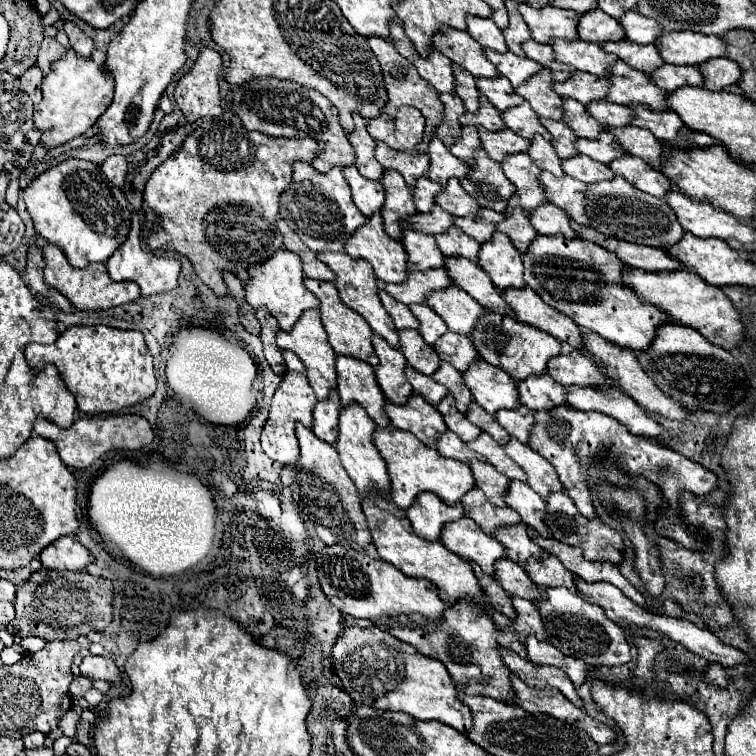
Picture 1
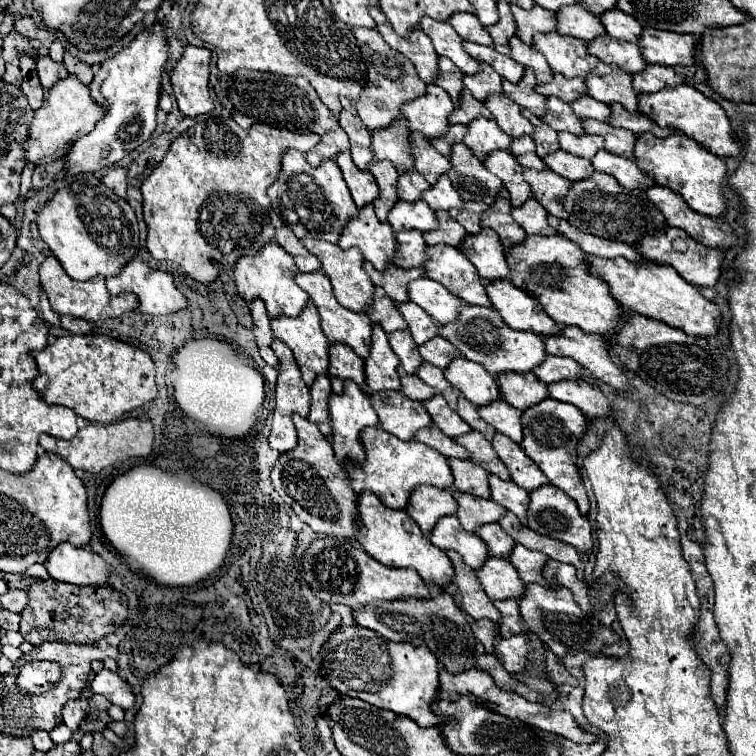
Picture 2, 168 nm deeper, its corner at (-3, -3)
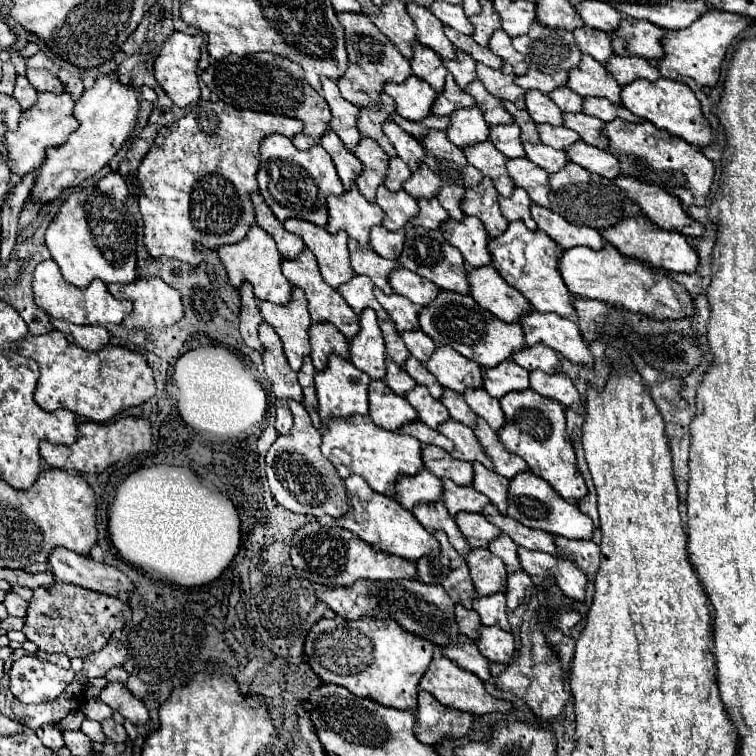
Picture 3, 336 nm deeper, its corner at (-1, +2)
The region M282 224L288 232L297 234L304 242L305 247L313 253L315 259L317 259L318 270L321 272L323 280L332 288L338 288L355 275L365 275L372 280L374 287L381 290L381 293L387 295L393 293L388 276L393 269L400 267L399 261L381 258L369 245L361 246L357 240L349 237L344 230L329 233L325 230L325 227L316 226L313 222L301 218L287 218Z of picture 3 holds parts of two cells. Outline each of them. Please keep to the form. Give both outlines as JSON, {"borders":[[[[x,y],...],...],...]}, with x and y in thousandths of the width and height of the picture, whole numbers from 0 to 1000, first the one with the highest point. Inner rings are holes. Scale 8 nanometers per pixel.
{"borders":[[[[380,288],[374,300],[393,310],[419,343],[421,357],[427,370],[439,381],[447,381],[470,365],[463,351],[460,316],[455,304],[435,308],[430,300],[418,299],[414,294],[398,288]]],[[[464,313],[460,316],[460,331],[464,356],[470,364],[488,366],[495,380],[504,384],[504,388],[512,390],[520,388],[513,365],[520,356],[529,353],[528,345],[504,341],[488,324],[478,325],[472,317]]]]}

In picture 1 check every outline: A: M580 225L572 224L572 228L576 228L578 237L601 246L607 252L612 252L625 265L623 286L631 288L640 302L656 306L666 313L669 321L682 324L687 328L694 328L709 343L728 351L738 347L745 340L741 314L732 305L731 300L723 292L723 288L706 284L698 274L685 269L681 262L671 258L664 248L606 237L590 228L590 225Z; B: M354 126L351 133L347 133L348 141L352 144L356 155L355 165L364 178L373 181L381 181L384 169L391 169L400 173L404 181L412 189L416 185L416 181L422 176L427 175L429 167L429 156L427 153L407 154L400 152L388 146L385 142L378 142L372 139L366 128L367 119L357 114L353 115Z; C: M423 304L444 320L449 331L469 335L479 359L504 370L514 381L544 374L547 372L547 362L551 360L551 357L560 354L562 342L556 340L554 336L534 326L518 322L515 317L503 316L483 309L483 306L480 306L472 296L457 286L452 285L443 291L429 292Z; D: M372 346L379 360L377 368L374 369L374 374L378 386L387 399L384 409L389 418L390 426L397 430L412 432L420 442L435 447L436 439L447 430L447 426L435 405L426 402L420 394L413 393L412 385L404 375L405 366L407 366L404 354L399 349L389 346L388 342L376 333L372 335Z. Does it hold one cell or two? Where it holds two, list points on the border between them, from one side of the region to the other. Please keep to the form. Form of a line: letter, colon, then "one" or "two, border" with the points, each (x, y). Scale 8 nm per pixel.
A: two, border (625, 267), (629, 266), (646, 271), (683, 268)
B: two, border (376, 141), (374, 157), (385, 168)
C: two, border (484, 309), (477, 318), (469, 335)
D: two, border (413, 393), (404, 403), (387, 401)

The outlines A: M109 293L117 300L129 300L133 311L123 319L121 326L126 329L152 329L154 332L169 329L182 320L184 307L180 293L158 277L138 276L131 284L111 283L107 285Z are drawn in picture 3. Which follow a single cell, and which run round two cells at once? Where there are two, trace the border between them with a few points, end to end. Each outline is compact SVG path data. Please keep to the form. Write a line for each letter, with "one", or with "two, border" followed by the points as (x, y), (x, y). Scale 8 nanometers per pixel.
A: one

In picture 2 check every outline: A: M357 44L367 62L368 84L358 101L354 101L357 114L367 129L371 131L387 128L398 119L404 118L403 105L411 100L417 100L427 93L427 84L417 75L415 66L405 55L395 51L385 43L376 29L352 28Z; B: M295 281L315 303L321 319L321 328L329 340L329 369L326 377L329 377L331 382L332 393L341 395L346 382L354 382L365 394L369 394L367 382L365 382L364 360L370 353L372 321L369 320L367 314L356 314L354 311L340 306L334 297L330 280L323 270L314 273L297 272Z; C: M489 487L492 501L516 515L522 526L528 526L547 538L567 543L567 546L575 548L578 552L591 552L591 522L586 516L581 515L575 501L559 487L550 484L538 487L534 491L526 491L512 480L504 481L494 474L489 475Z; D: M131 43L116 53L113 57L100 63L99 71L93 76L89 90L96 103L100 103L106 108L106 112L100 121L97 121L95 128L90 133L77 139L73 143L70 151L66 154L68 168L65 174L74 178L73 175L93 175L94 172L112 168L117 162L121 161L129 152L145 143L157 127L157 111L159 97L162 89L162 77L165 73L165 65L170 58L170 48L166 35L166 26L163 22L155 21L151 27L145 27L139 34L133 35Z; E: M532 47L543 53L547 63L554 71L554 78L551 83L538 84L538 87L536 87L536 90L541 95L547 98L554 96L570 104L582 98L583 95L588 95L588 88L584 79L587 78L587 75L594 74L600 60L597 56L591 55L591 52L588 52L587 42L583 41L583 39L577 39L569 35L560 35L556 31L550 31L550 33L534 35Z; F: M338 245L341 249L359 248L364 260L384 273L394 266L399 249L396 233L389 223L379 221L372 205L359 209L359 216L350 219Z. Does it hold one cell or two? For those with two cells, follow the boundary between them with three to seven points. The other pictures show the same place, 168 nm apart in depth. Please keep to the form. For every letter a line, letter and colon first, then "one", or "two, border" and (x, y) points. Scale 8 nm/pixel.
A: one
B: two, border (330, 344), (347, 344), (363, 360)
C: two, border (530, 491), (526, 507), (526, 525)
D: one
E: two, border (554, 74), (558, 72), (568, 78), (579, 76), (583, 80)
F: one

